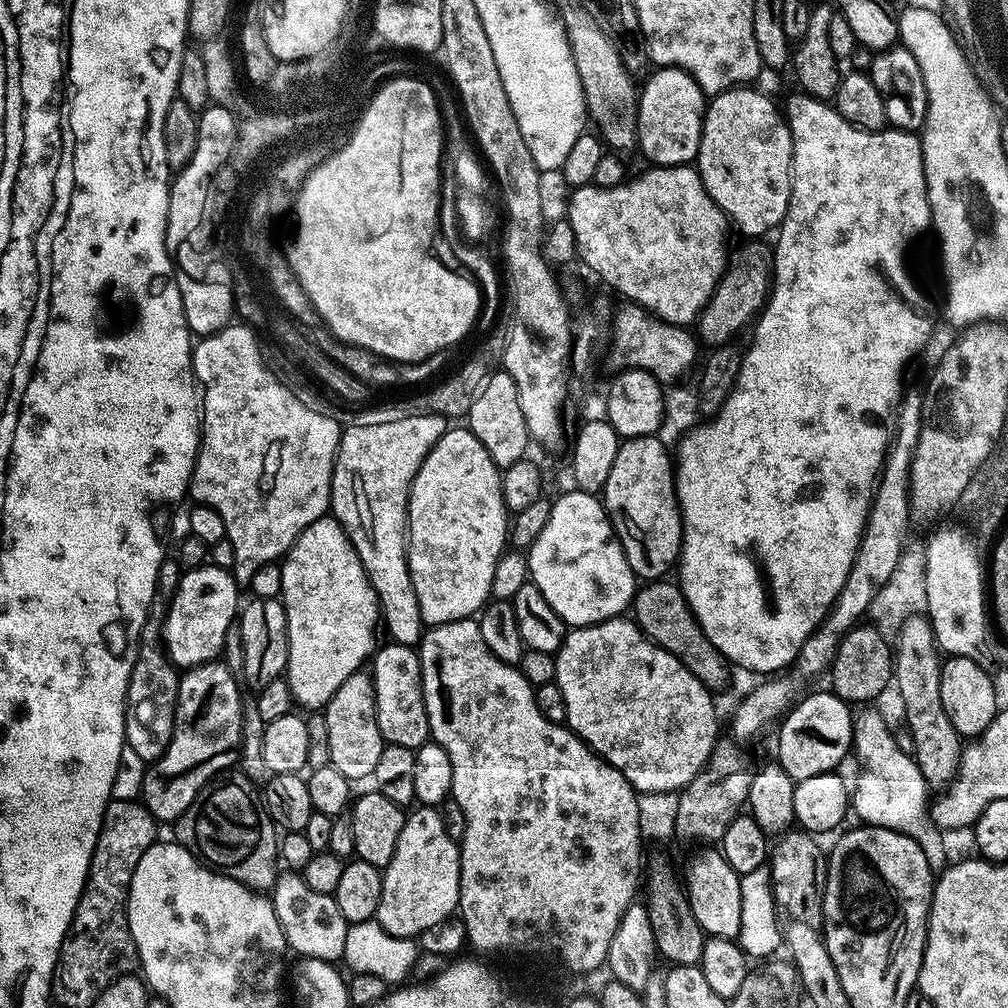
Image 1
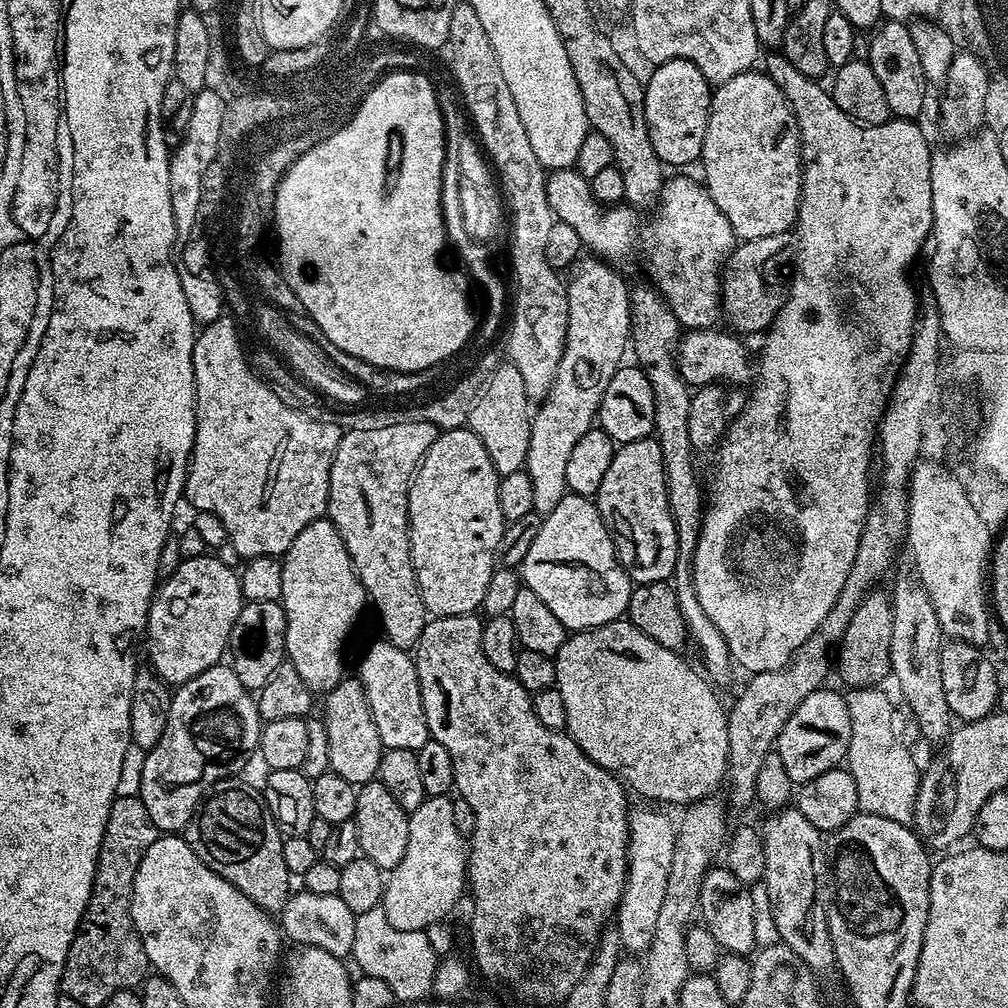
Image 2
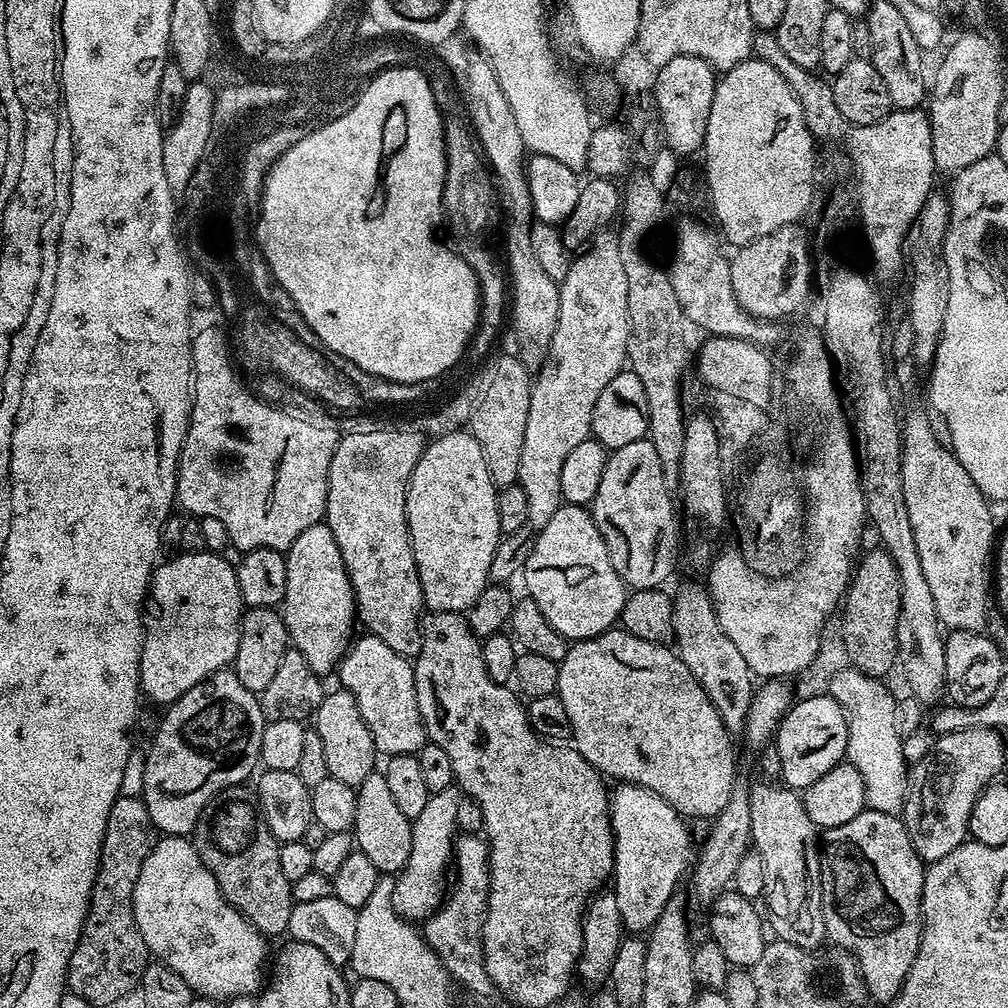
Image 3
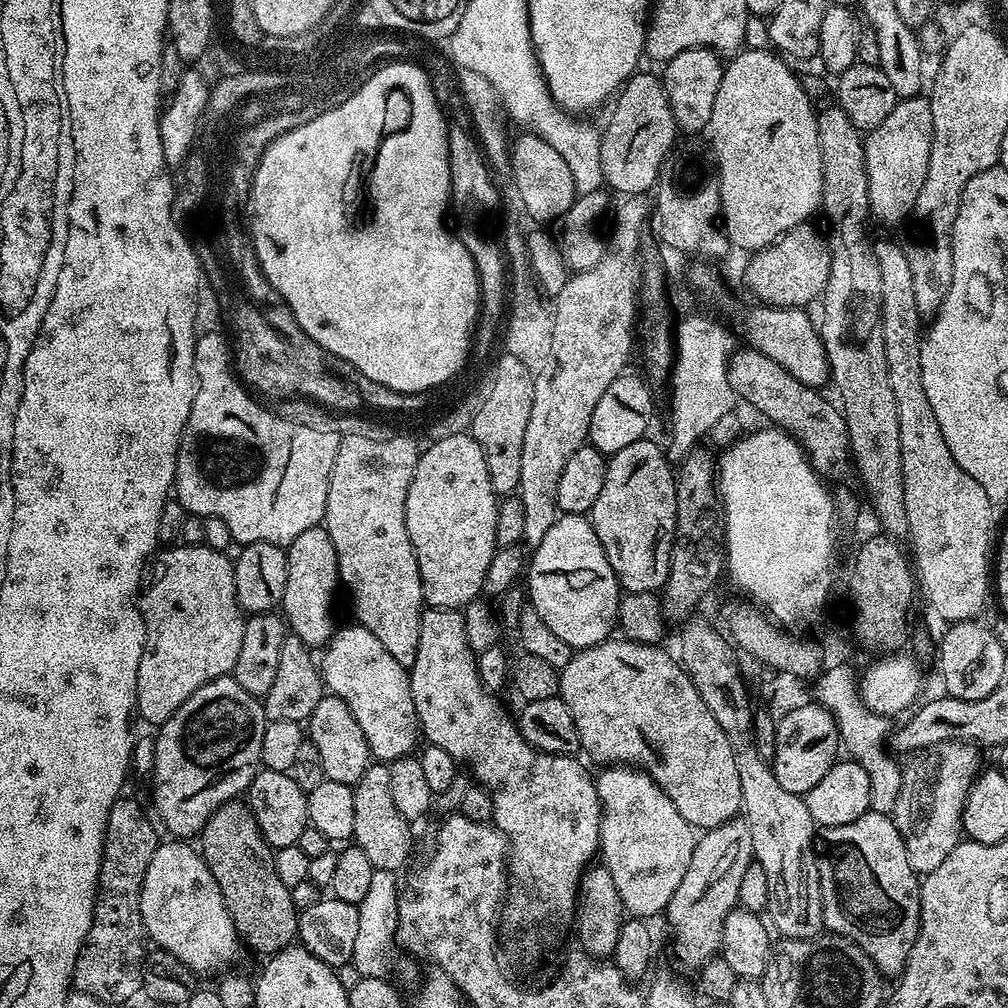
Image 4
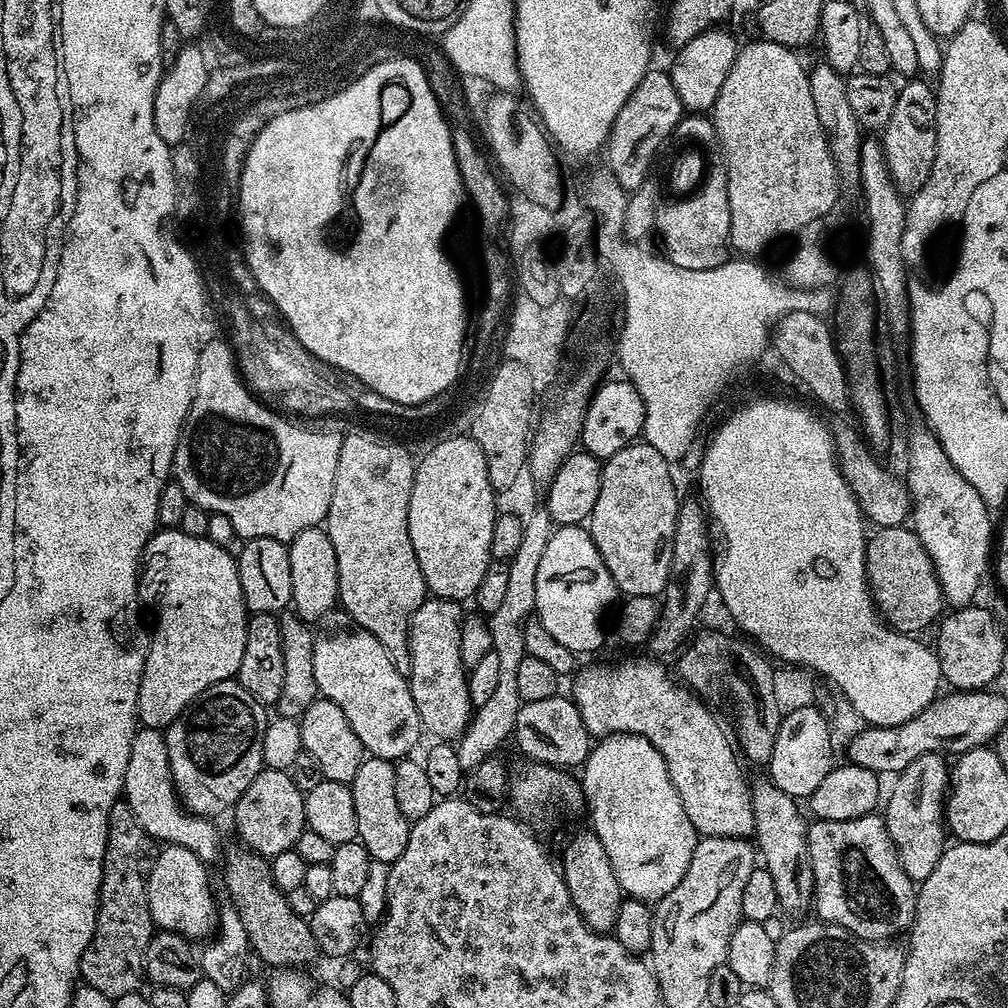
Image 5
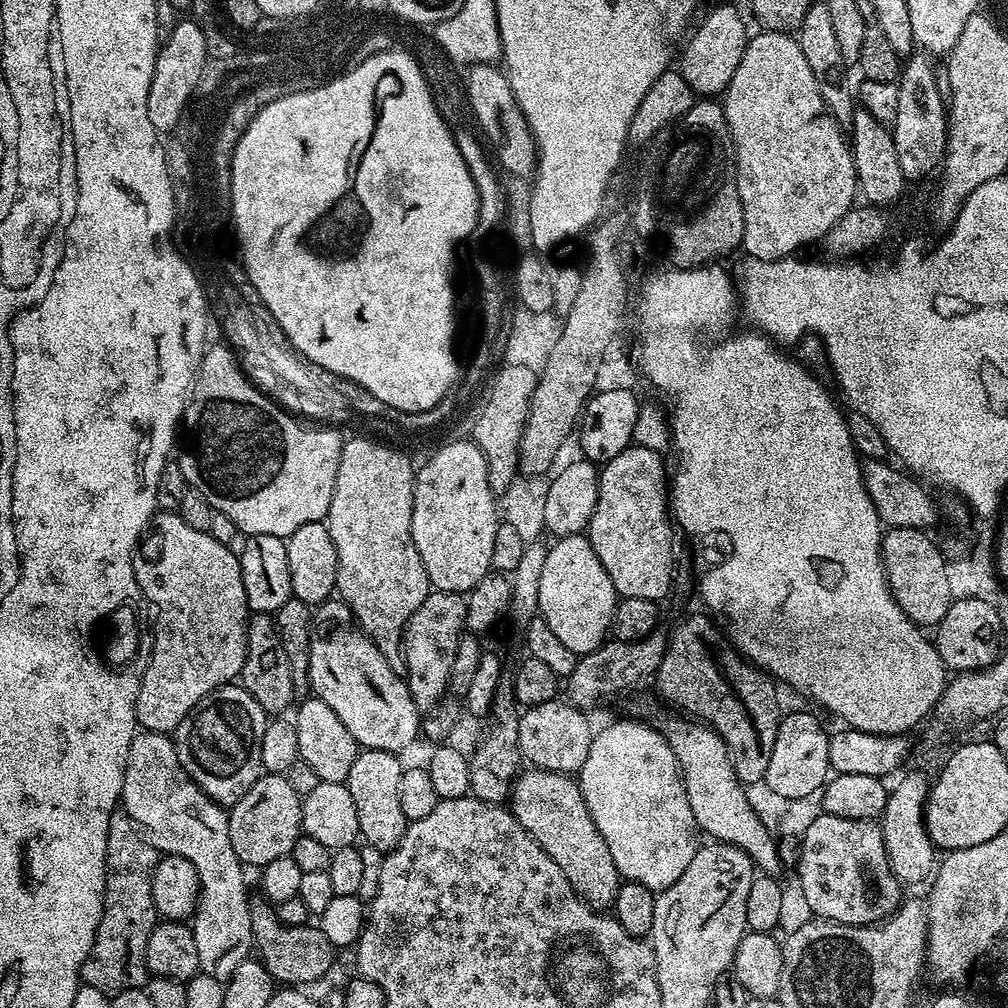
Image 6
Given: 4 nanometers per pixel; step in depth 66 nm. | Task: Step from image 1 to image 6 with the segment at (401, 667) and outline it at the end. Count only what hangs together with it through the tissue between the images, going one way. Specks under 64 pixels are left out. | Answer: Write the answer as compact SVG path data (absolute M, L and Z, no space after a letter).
M329 598L315 609L312 616L312 630L310 642L310 666L308 667L308 683L311 691L314 693L315 699L326 702L326 706L330 706L330 710L334 710L334 714L338 714L340 721L346 726L346 730L350 730L350 734L354 734L356 743L360 745L361 749L373 748L374 750L386 750L387 752L395 752L397 754L403 753L403 748L408 748L416 740L416 735L419 737L422 732L422 712L417 708L414 698L408 689L407 679L398 674L394 674L394 670L390 666L390 662L386 662L384 655L378 650L378 646L374 646L374 642L364 635L364 631L360 629L359 624L352 619L352 611L348 609L347 604L339 598Z

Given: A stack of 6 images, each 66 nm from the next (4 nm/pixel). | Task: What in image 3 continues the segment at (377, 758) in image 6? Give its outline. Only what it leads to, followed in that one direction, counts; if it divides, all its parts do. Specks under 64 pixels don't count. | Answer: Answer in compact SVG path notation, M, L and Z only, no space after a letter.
M373 770L363 786L356 789L358 810L354 810L352 835L355 847L381 874L399 874L410 858L412 821L402 814L402 809L394 802L392 792L388 789L383 771Z

